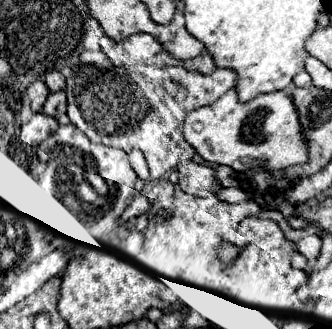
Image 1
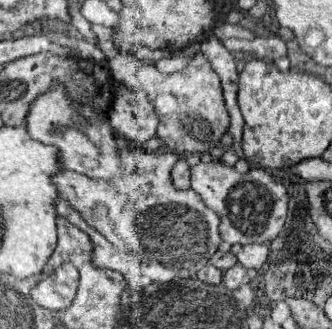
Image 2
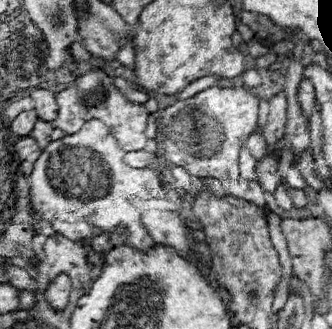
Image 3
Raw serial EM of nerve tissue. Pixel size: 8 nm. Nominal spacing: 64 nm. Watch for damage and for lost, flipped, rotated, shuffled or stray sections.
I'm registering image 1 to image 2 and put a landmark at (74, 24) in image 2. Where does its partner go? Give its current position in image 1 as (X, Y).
(316, 220)

